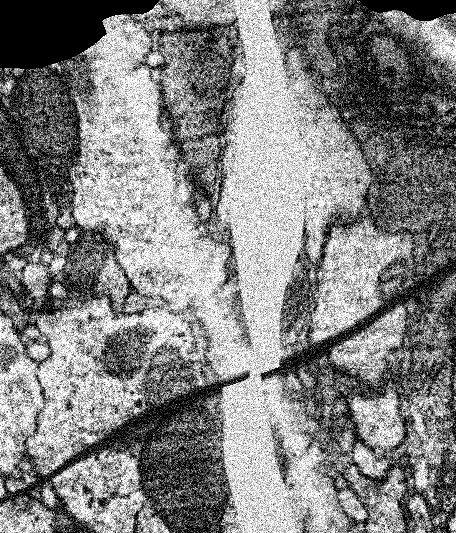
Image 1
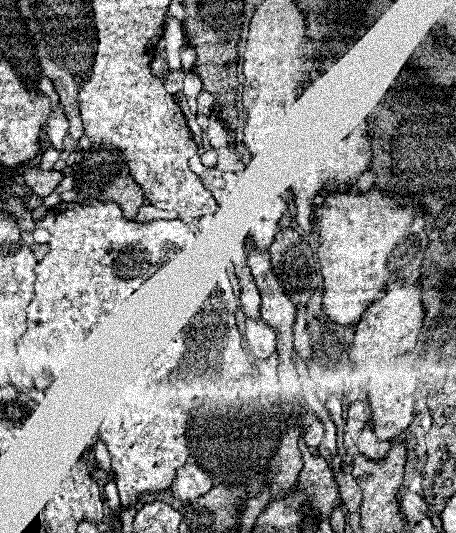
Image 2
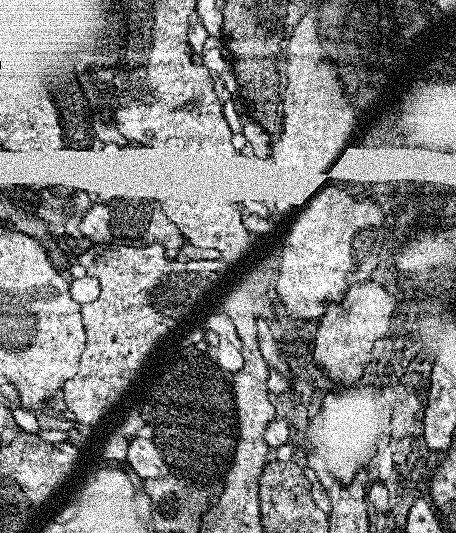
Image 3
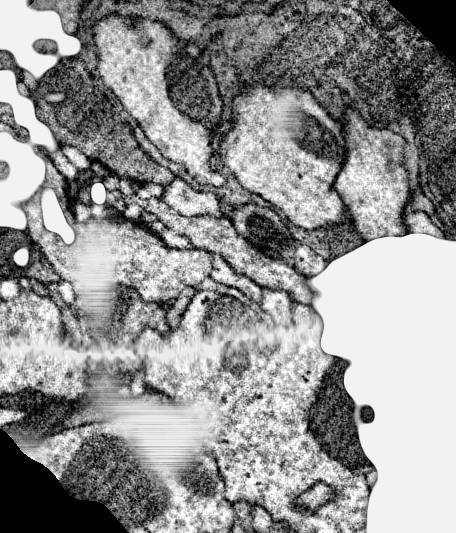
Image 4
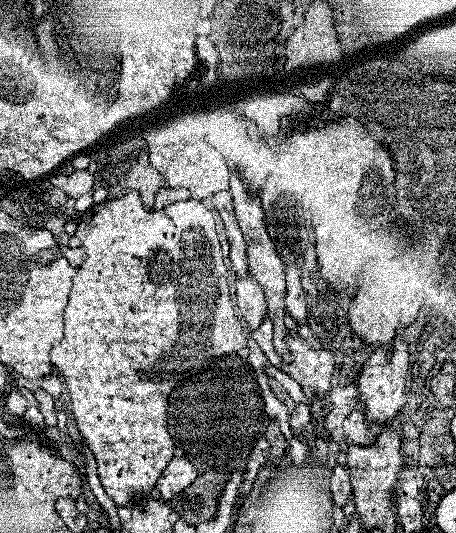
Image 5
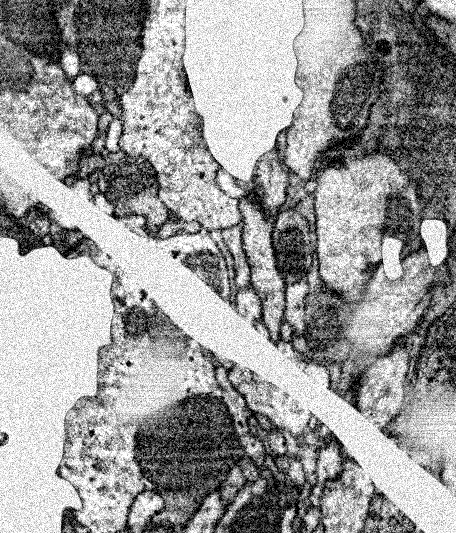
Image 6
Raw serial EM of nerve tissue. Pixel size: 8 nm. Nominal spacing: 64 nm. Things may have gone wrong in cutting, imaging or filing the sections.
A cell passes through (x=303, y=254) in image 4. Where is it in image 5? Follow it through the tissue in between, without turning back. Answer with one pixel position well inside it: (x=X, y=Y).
(x=296, y=305)

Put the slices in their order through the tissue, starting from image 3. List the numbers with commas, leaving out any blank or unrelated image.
3, 1, 2, 5, 6, 4

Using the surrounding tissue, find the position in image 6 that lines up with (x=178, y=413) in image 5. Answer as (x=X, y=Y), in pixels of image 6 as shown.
(x=148, y=446)

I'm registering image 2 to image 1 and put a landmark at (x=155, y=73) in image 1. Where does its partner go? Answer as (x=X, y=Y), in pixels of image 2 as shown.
(x=177, y=7)

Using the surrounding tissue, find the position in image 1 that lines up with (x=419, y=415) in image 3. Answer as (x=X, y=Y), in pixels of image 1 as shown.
(x=445, y=421)

